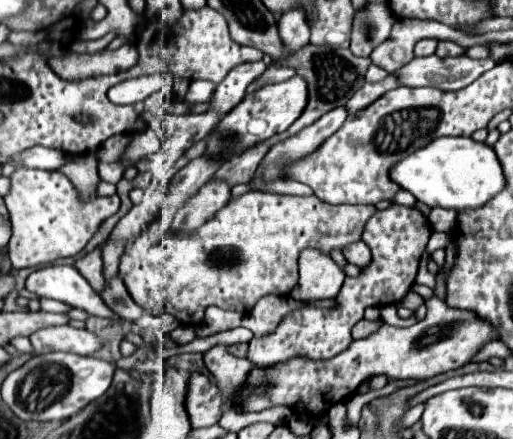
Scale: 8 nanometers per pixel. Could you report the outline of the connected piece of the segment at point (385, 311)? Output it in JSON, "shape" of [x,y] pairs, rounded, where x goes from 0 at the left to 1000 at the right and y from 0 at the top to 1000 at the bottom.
{"shape":[[[766,695],[741,702],[741,722],[750,736],[774,745],[797,745],[815,733],[815,724],[811,724],[811,711],[807,711],[799,724],[789,729],[782,729],[782,724],[766,724]]]}

